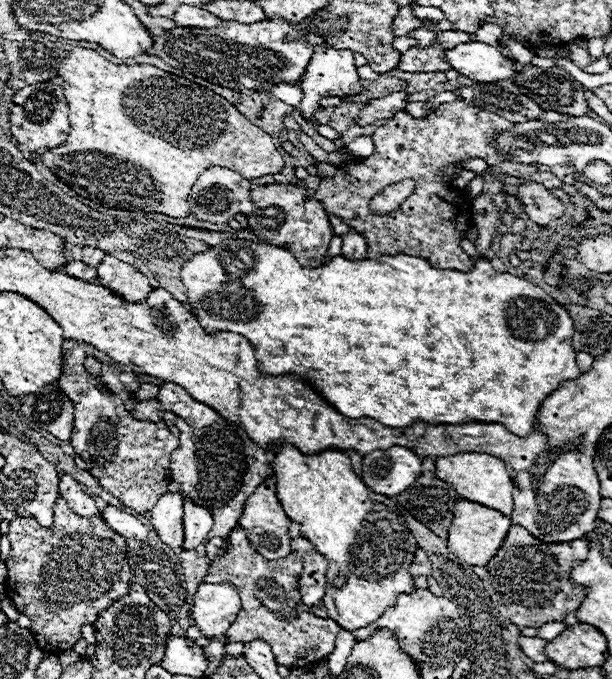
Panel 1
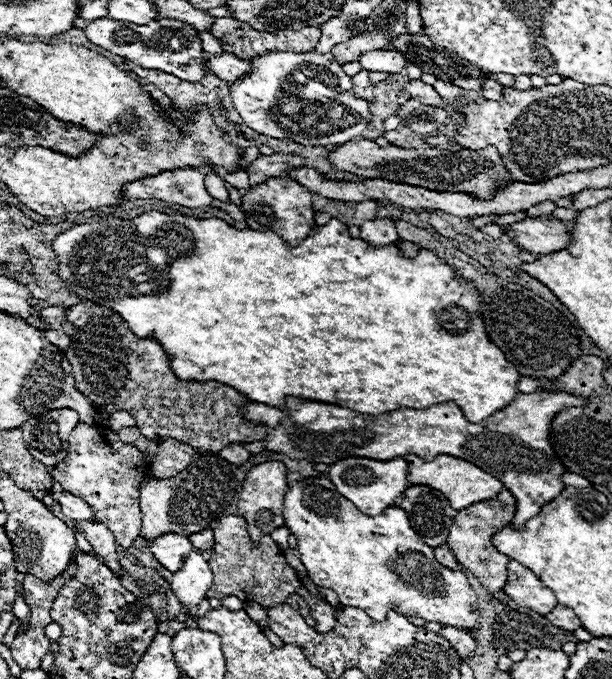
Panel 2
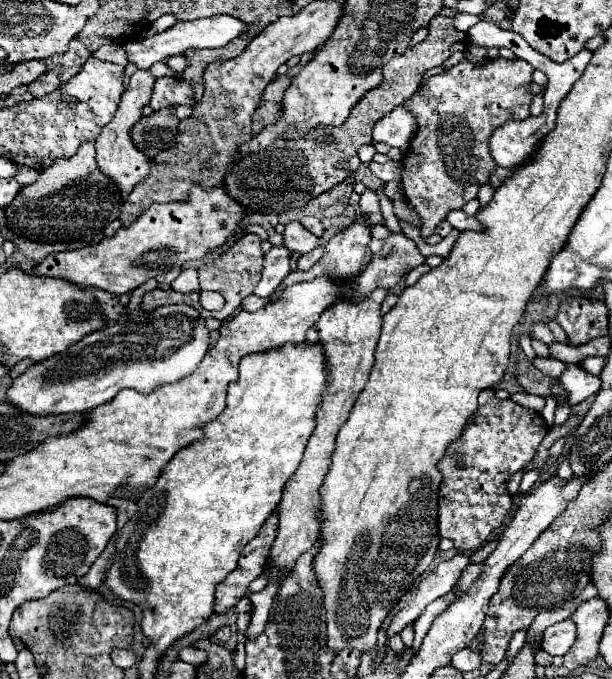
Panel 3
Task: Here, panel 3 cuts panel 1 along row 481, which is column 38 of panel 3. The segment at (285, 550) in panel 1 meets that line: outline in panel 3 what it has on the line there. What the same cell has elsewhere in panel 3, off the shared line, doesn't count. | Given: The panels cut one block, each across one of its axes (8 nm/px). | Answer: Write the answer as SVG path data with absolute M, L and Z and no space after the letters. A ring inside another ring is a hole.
M220 182L214 188L202 188L192 184L188 200L170 204L152 204L134 224L120 228L112 238L104 238L94 246L86 246L72 252L58 252L46 256L36 268L36 276L64 278L82 288L100 288L116 296L130 294L148 278L168 272L174 266L182 266L188 260L202 260L208 252L222 248L240 228L246 208L238 204Z

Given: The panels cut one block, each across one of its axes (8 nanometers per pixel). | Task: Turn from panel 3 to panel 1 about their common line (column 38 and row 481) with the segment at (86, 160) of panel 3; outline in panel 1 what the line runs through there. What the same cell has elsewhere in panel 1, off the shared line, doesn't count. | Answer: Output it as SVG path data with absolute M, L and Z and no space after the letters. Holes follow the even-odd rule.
M180 416L176 418L176 426L180 428L180 446L170 456L170 478L180 484L180 494L190 498L194 504L208 510L222 508L240 492L242 486L246 494L252 494L256 486L268 478L270 466L266 450L248 440L248 434L240 426L218 420L216 424L198 430L188 426Z

